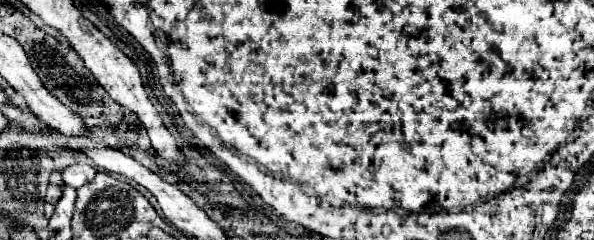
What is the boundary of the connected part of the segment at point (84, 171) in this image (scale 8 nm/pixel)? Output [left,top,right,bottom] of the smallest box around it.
[62,163,96,189]

